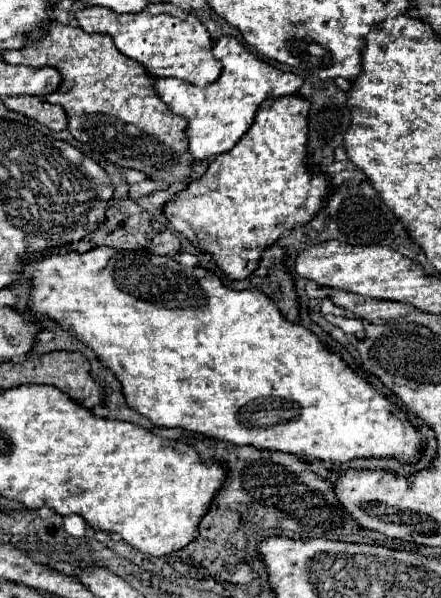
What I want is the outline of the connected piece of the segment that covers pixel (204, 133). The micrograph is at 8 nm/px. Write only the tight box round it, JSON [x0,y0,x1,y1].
[155,36,303,160]

